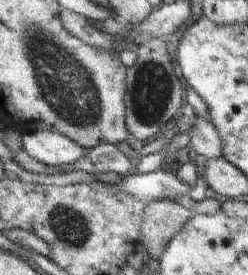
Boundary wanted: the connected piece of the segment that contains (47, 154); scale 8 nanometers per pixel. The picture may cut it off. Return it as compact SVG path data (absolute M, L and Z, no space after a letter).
M35 130L24 133L24 151L43 164L61 166L72 164L86 156L87 151L73 138L55 130Z

